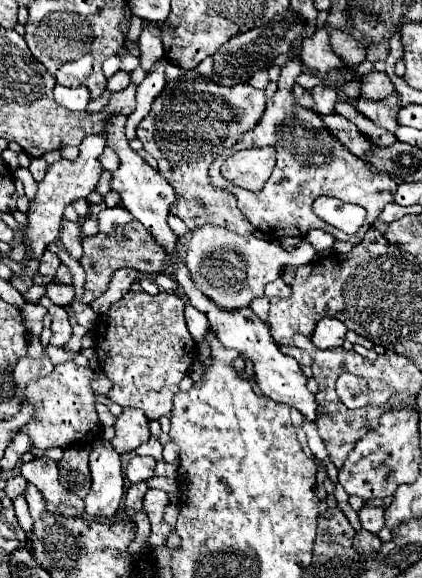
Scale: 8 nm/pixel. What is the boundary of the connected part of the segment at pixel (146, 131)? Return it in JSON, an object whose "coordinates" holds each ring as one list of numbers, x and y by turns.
{"coordinates":[[198,81,196,85,186,85,186,87,180,85,180,89,172,89,172,93,164,97,164,101,154,101,148,117,140,121,136,129,138,139,144,143,144,149,158,161,158,173,176,189,176,205,172,207,172,215,178,215,190,229,198,229,204,223,210,223,210,225,226,227,238,235,248,235,254,231,248,219,242,217,234,195,220,191,216,187,210,187,208,167,224,149,232,147,244,133,248,133,250,129,258,125,264,109,266,109,264,91,254,89,252,85,224,87,224,85]]}

